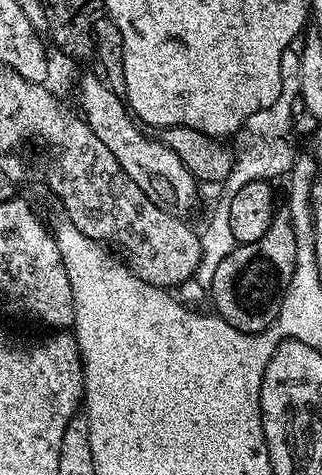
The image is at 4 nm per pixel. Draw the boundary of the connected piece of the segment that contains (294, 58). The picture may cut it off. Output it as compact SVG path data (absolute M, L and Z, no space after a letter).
M295 49L285 51L280 58L280 98L272 104L272 106L265 108L262 111L257 111L256 114L245 120L242 124L242 128L238 133L235 133L234 142L236 146L233 147L233 153L235 155L235 162L232 166L232 170L229 171L229 176L222 183L222 195L217 199L221 204L226 204L226 211L230 212L230 204L248 184L258 180L274 180L276 176L285 177L289 175L291 169L294 168L294 162L297 160L298 152L294 150L292 140L290 138L290 132L292 130L292 124L296 122L296 117L292 112L292 106L294 102L300 97L300 55Z

